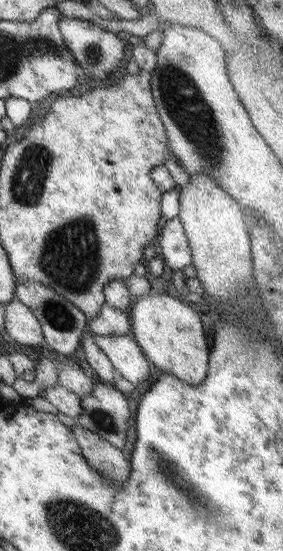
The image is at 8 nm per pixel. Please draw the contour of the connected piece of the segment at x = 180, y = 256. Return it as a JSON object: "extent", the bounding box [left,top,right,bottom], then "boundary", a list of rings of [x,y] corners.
{"extent":[158,218,190,270],"boundary":[[[177,218],[161,220],[160,227],[158,248],[161,256],[158,257],[172,270],[190,265],[190,248],[188,248],[182,223]]]}

